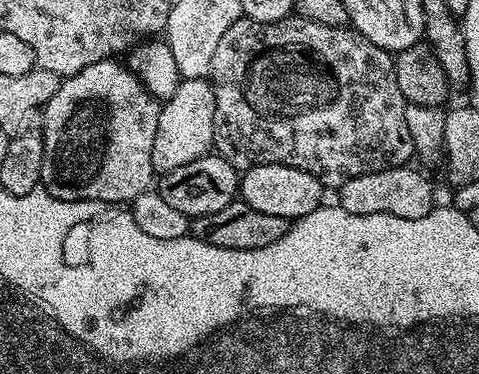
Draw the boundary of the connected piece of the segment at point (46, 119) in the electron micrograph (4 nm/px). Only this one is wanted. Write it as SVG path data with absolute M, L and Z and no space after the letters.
M105 58L96 64L88 64L88 68L76 72L71 78L61 79L58 83L56 96L52 96L52 100L48 100L41 111L42 127L40 127L40 133L42 135L42 143L44 144L41 185L44 187L46 193L52 195L54 198L59 198L65 202L113 202L115 204L130 204L133 203L136 196L140 196L145 190L151 189L152 183L155 181L156 171L152 164L152 140L156 140L156 124L160 120L162 108L159 99L146 90L146 86L138 78L135 71L129 65L125 64L125 66L121 66L118 62L121 61L114 58Z

